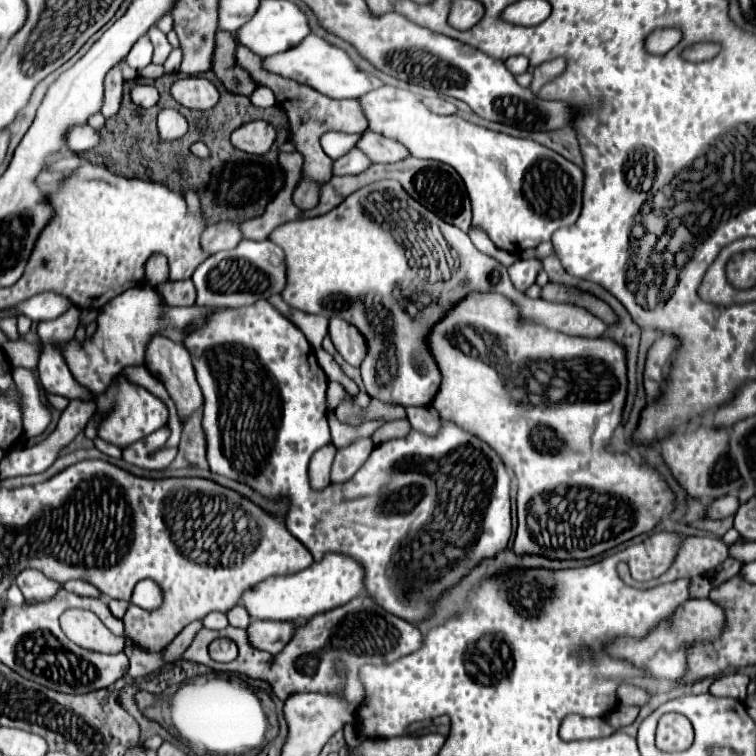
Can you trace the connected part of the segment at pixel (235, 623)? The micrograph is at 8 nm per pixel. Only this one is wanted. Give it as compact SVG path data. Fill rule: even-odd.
M242 605L232 607L232 609L226 613L226 617L228 617L228 623L230 623L232 627L246 629L246 627L250 625L250 615L248 615L248 611L246 611Z

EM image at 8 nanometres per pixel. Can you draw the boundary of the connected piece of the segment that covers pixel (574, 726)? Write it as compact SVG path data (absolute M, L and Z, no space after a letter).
M568 715L560 725L560 739L580 741L580 739L598 739L612 735L614 729L604 719L588 719L580 715Z

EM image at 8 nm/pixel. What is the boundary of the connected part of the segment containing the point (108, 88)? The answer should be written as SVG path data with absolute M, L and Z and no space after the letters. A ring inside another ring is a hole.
M116 65L110 69L104 81L104 103L100 109L104 117L112 117L118 111L122 101L122 83L124 83L124 77L120 73L120 65Z

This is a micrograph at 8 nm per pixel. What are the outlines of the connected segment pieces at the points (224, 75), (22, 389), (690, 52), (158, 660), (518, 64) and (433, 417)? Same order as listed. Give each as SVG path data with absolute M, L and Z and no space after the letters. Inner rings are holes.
M218 31L216 33L216 47L214 47L214 55L212 55L212 71L216 73L216 77L222 81L222 85L232 91L232 93L240 93L240 95L250 95L256 89L256 83L250 81L250 75L246 75L246 71L242 71L234 59L234 33L230 31Z
M22 367L12 372L16 389L22 399L22 425L25 435L33 438L41 435L50 424L50 409L41 396L40 384L33 371Z
M696 43L692 47L686 47L682 51L682 57L686 61L706 61L706 59L712 59L712 55L718 55L718 45L716 43Z
M130 641L126 645L126 651L124 651L130 659L130 669L128 669L128 675L132 679L136 677L146 677L154 671L158 671L164 663L162 663L162 655L160 653L148 653L140 647L134 647Z
M510 57L504 65L506 65L506 69L508 69L512 75L518 75L518 73L528 71L528 59L526 59L526 57Z
M418 407L414 411L406 409L408 413L408 421L412 425L412 429L428 435L428 437L434 437L438 431L440 431L440 417L438 413L432 409L432 407Z

